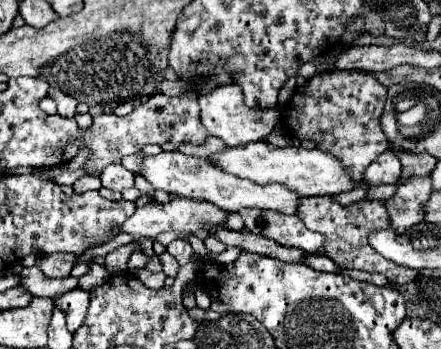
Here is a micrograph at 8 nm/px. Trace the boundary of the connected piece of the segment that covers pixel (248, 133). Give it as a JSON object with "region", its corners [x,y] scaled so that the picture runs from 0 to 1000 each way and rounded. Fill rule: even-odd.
{"region":[[[537,238],[488,249],[483,261],[451,272],[447,289],[451,289],[451,307],[456,307],[456,352],[469,370],[469,381],[506,398],[519,421],[551,421],[569,404],[601,398],[619,375],[624,347],[633,341],[633,312],[587,318],[587,312],[556,307],[551,261]]]}

